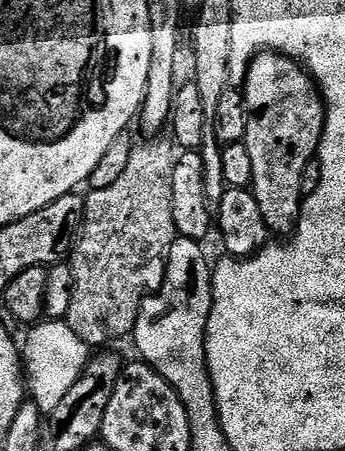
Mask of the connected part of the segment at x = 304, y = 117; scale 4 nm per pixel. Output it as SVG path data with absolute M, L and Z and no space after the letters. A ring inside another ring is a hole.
M262 51L249 62L249 65L246 87L244 86L248 114L244 143L248 147L248 155L252 155L252 189L260 203L267 230L271 234L290 235L293 234L298 223L298 214L302 211L304 198L300 191L300 183L304 167L308 167L308 163L315 160L318 147L322 144L322 129L326 126L326 107L314 78L299 62L290 57Z

